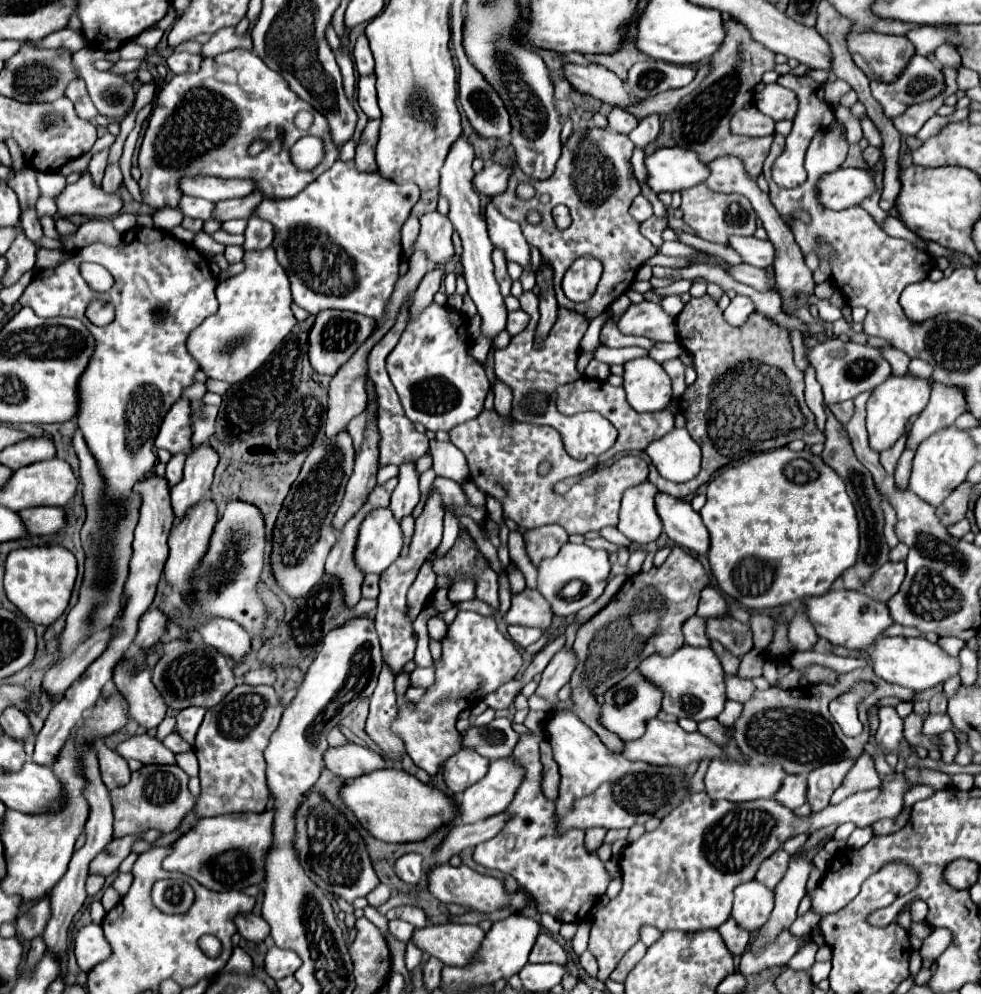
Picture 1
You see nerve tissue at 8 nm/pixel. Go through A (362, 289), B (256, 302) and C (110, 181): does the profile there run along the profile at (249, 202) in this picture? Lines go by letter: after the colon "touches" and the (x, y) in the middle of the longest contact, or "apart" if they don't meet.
A: touches (259, 205)
B: apart
C: apart

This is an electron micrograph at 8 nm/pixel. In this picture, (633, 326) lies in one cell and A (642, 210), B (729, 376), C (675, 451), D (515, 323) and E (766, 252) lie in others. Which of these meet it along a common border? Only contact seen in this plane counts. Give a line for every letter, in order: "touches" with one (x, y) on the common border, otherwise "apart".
A: apart
B: touches (678, 329)
C: apart
D: apart
E: apart

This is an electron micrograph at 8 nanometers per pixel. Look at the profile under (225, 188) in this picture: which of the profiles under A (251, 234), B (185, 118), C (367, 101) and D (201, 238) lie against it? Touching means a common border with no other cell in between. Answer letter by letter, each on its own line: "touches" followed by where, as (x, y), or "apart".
A: apart
B: touches (217, 176)
C: apart
D: apart

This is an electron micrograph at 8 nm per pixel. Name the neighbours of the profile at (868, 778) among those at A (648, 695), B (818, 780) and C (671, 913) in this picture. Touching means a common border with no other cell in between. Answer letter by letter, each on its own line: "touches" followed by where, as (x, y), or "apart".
A: apart
B: touches (842, 780)
C: touches (857, 792)

